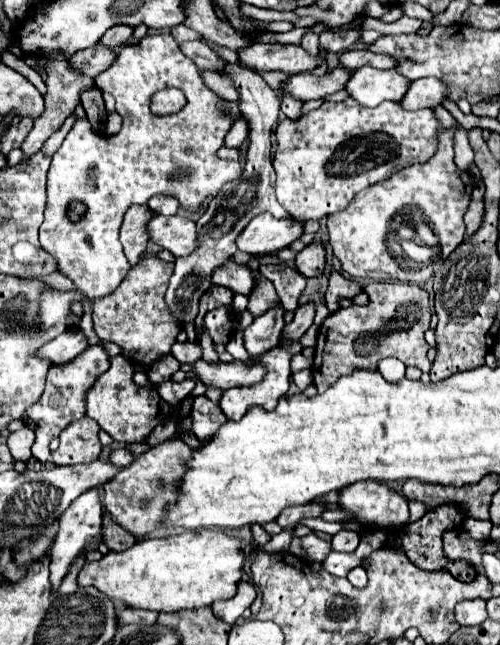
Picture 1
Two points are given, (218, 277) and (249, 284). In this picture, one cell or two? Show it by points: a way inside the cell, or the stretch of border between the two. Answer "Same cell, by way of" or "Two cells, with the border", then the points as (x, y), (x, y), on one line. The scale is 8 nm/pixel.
Same cell, by way of (235, 275)

